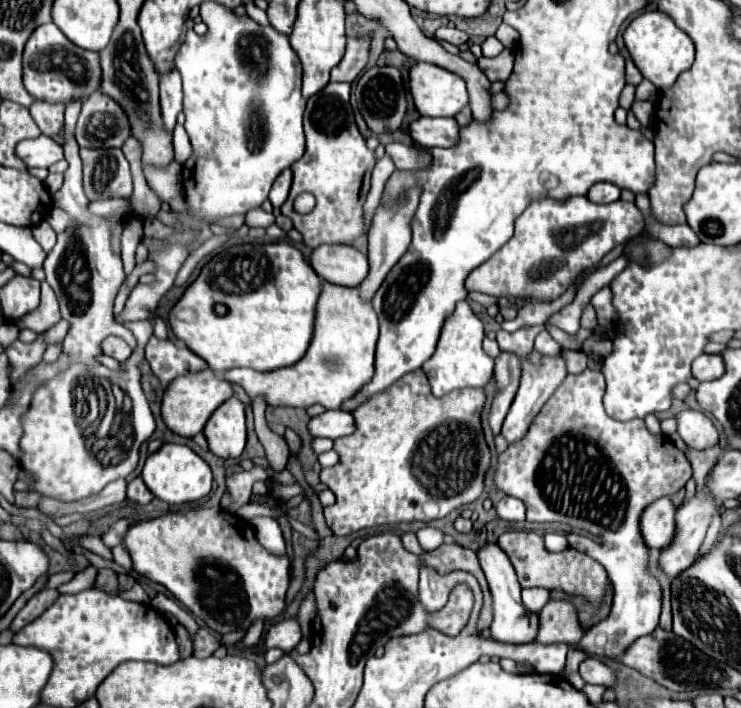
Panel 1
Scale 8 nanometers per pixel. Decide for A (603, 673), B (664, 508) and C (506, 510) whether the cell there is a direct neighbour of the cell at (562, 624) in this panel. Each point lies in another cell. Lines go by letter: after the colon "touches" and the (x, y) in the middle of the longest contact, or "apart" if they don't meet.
A: apart
B: apart
C: apart

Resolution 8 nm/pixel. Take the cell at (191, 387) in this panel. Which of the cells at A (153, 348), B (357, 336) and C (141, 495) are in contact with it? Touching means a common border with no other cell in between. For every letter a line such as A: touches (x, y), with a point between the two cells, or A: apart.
A: touches (185, 374)
B: touches (225, 378)
C: apart

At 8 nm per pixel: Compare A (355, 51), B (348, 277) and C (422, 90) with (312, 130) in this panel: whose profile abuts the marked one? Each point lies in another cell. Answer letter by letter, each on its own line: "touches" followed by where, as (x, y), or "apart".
A: touches (340, 81)
B: touches (333, 243)
C: apart

